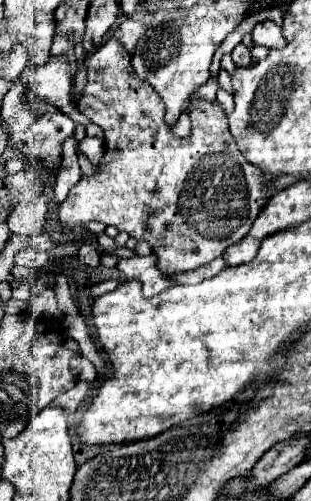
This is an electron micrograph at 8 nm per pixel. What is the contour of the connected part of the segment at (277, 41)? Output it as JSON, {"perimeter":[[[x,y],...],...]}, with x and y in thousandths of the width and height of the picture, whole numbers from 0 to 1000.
{"perimeter":[[[846,38],[839,46],[820,50],[814,58],[814,82],[820,90],[852,90],[852,94],[910,94],[916,74],[904,50],[891,50],[871,38]]]}

